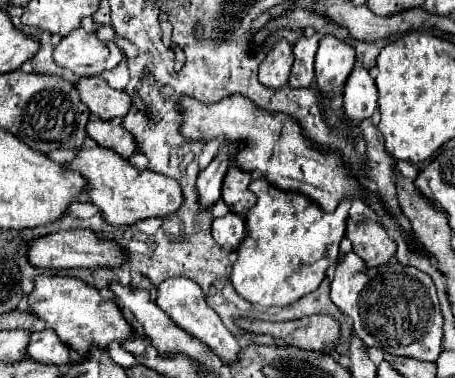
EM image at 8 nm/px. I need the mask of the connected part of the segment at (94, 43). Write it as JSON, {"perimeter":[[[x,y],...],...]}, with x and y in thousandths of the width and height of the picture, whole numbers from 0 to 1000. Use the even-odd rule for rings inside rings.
{"perimeter":[[[182,74],[143,95],[116,138],[121,169],[152,180],[169,201],[213,201],[253,180],[266,153],[257,116],[218,106],[211,87],[191,87]]]}

